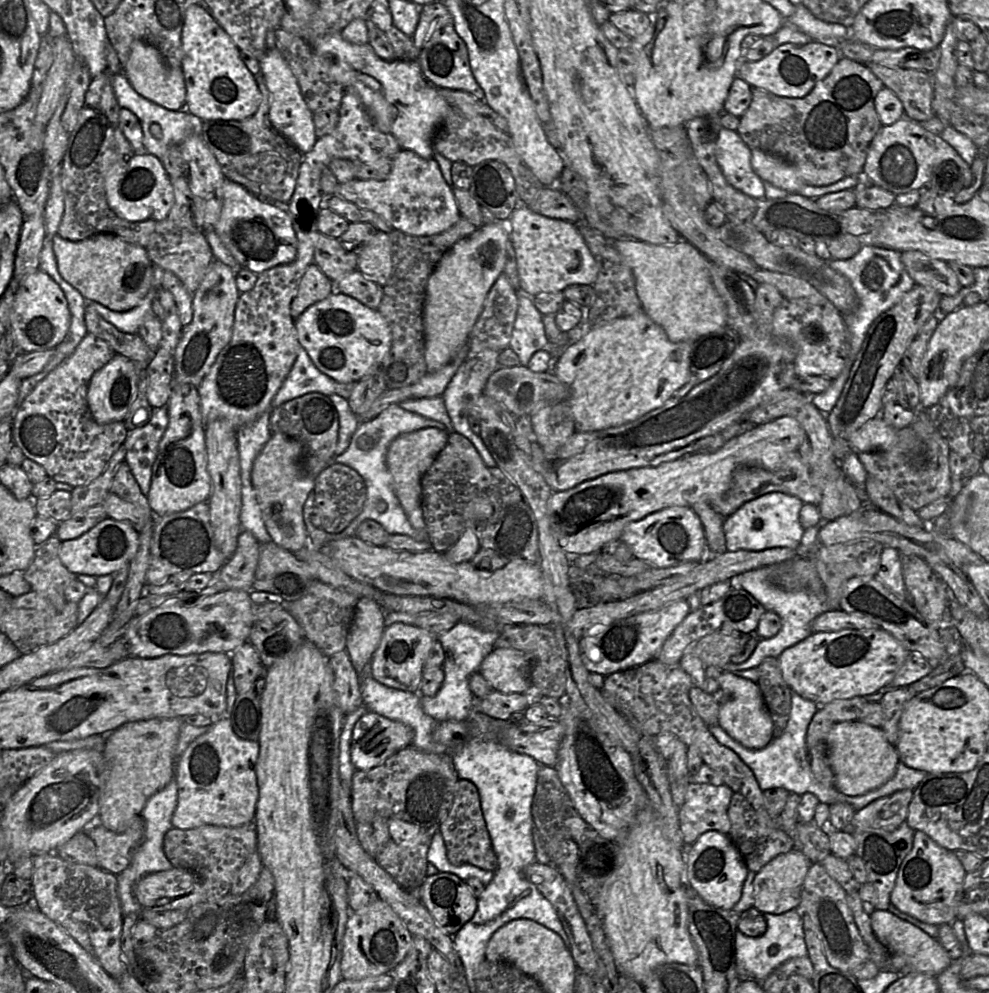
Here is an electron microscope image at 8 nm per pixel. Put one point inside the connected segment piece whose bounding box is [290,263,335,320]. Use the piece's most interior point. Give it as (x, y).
(314, 286)

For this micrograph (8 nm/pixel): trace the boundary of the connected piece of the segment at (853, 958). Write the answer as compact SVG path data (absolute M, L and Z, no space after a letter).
M813 863L804 879L801 901L797 907L800 917L811 920L823 944L828 963L839 970L853 972L870 960L869 948L861 937L851 910L846 902L844 889L820 863Z

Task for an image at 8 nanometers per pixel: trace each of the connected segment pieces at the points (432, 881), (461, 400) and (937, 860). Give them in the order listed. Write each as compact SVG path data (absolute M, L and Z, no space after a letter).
M446 872L428 876L417 896L438 927L451 936L472 919L478 906L466 882Z
M484 349L478 353L473 353L470 351L468 357L460 365L457 372L455 373L442 394L447 413L451 420L452 430L470 440L480 454L484 463L490 468L497 467L496 462L485 447L479 435L475 434L470 428L468 418L470 416L471 400L473 398L479 398L479 396L483 393L485 384L489 376L498 367L500 367L497 362L499 353L499 351L493 349Z
M915 831L911 851L904 858L890 895L890 903L921 922L940 926L956 919L958 897L967 872L955 852Z

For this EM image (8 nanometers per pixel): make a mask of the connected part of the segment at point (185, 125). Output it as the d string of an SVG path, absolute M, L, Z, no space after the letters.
M124 73L111 75L111 83L119 106L138 117L143 129L143 145L148 154L161 159L172 145L181 145L192 133L200 134L201 119L187 110L170 110L144 98L134 90Z

